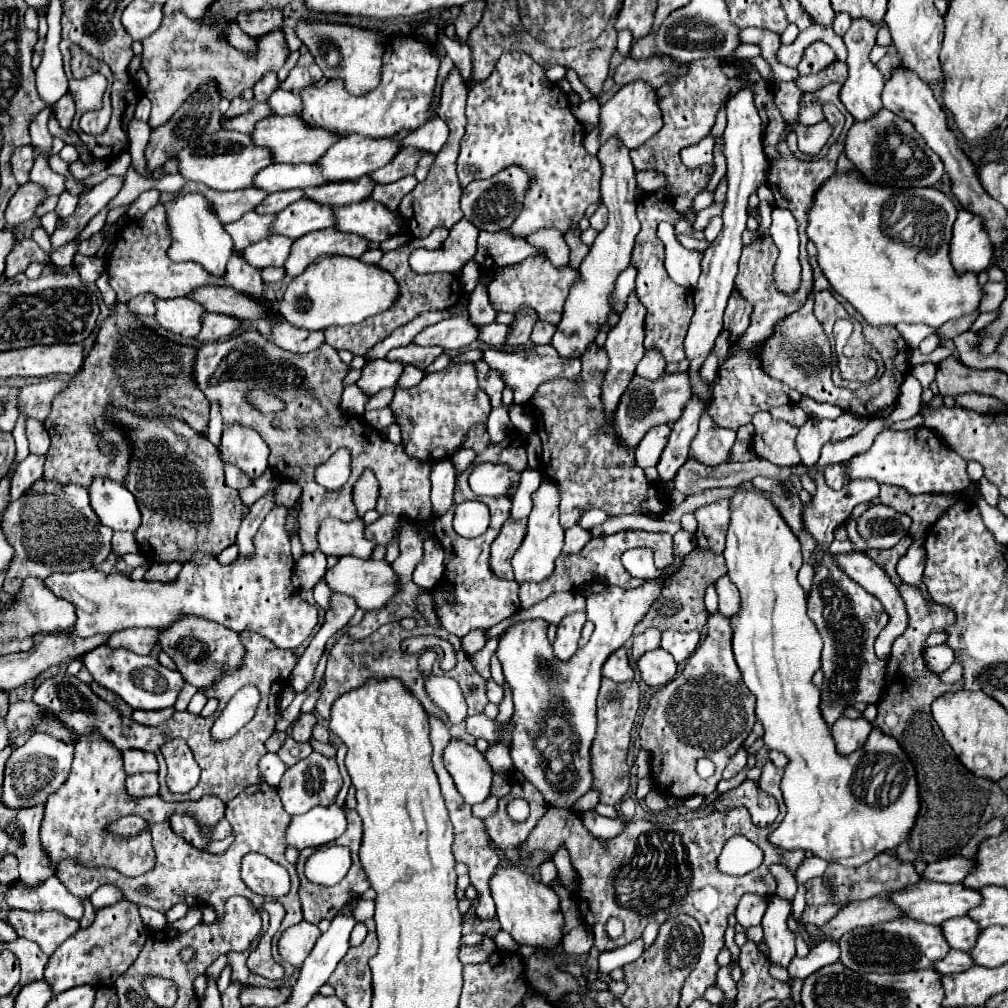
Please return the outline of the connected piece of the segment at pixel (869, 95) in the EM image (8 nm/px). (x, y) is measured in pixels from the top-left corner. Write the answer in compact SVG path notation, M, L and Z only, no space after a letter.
M853 19L849 31L843 35L843 41L847 49L848 77L845 85L841 87L841 103L847 107L847 111L855 117L855 121L865 121L871 115L875 115L883 105L881 105L881 89L885 85L883 75L879 73L879 69L869 61L869 55L873 47L875 47L875 39L877 33L881 31L885 23L873 23L867 19Z

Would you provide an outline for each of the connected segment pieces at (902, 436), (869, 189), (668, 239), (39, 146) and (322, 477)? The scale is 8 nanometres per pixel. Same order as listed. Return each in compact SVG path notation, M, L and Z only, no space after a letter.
M927 427L909 431L881 431L867 453L855 455L849 463L851 479L873 479L877 483L899 485L909 493L959 493L967 489L967 461L955 455L935 431Z
M833 175L815 195L815 203L809 211L807 235L817 245L817 261L831 287L847 299L869 325L923 323L937 329L951 319L977 311L983 299L977 275L957 275L951 265L949 245L955 219L957 207L953 201L933 187L891 189L875 187L861 179L861 175Z
M661 223L657 227L657 237L665 245L665 269L667 269L669 277L677 285L693 289L699 279L699 273L701 273L701 267L699 267L701 253L681 247L675 239L671 223Z
M45 107L45 109L33 119L33 123L31 123L31 127L29 127L29 131L31 131L31 145L33 145L35 153L37 153L37 155L47 155L47 157L51 155L51 141L53 141L51 133L49 133L49 129L47 129L49 117L51 117L51 109Z
M340 448L323 465L315 469L315 479L325 489L339 489L351 473L351 456L346 448Z

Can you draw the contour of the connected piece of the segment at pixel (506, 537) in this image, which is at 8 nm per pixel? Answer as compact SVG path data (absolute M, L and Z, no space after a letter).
M509 519L503 527L497 539L491 543L491 569L495 575L503 579L513 579L513 567L511 557L519 549L519 543L523 541L527 529L527 519Z

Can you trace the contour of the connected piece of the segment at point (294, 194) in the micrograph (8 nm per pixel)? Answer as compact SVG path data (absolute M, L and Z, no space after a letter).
M291 189L291 191L281 191L281 193L275 193L275 195L269 195L255 211L265 215L265 213L279 213L283 211L285 207L289 207L291 203L303 199L305 193L301 189Z

